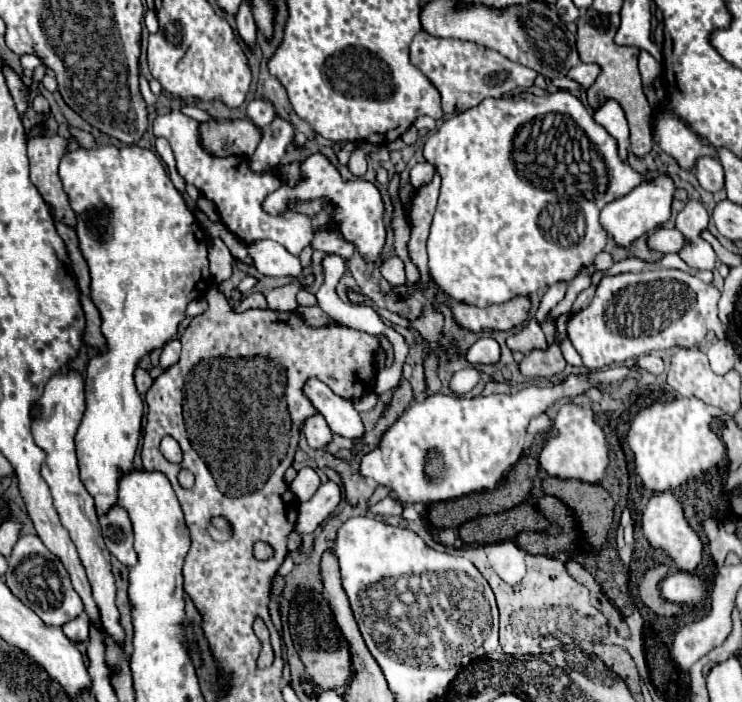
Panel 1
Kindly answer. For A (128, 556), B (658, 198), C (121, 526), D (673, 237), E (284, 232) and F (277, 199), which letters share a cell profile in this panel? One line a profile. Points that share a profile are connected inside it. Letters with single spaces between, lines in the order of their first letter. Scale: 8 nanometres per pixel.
A C
B
D
E
F

